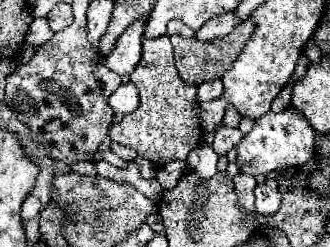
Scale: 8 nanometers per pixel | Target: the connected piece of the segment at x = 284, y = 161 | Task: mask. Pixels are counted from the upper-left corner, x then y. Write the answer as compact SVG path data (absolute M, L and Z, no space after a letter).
M290 107L280 113L266 113L264 117L256 119L254 129L244 135L244 139L238 145L238 167L240 173L248 175L268 175L272 171L280 171L286 167L302 167L314 157L314 131L308 125L306 117Z

